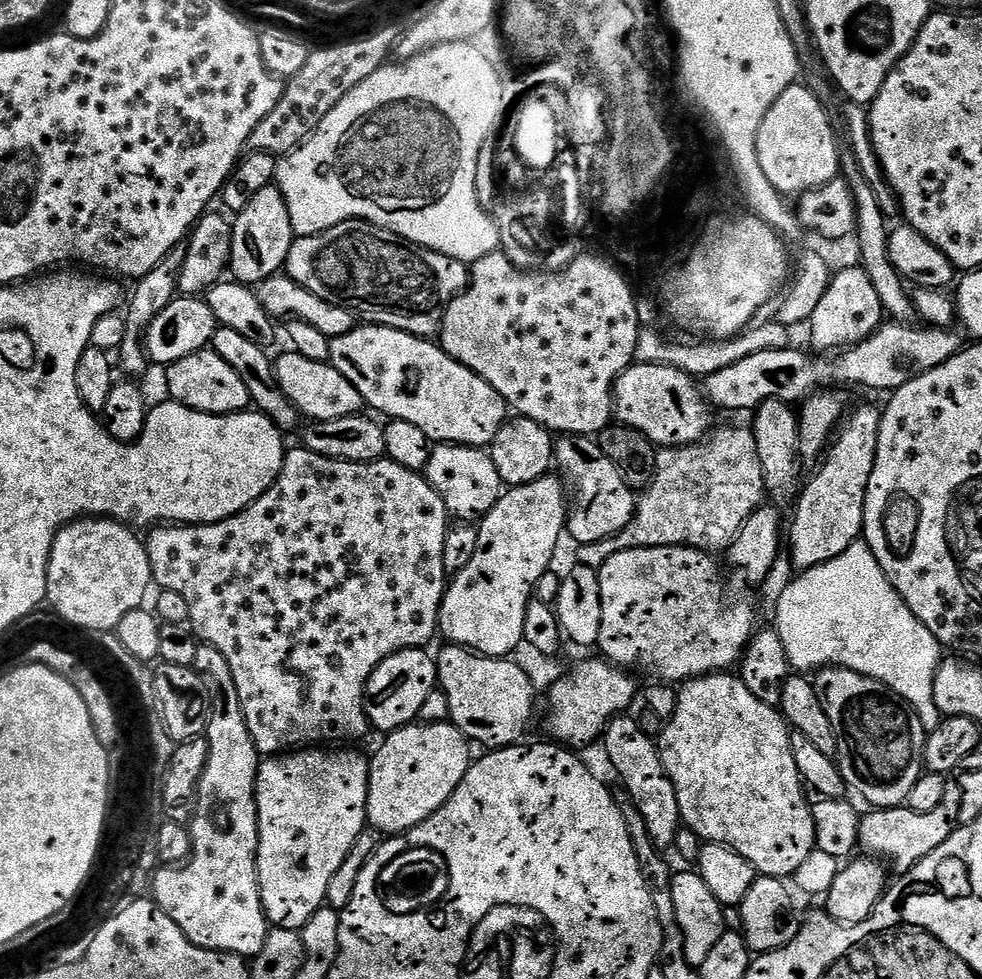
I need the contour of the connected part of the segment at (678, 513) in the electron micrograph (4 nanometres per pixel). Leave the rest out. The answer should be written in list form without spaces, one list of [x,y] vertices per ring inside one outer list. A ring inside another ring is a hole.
[[[751,427],[720,428],[717,432],[715,429],[709,431],[697,444],[687,444],[681,448],[660,448],[656,454],[656,469],[652,481],[639,493],[636,513],[626,530],[602,542],[579,545],[575,549],[577,552],[574,560],[576,564],[598,570],[614,554],[635,548],[682,546],[709,554],[723,553],[736,541],[736,535],[740,533],[744,523],[758,511],[765,500],[762,462],[758,459],[758,444],[754,442]]]

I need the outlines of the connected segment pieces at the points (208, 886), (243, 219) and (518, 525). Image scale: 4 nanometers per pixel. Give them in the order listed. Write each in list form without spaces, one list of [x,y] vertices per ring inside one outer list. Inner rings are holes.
[[[201,643],[198,654],[196,655],[196,663],[194,665],[200,677],[206,682],[208,693],[212,699],[212,714],[208,718],[208,731],[206,739],[208,741],[208,761],[206,762],[206,770],[200,779],[200,786],[196,790],[196,799],[194,807],[196,807],[196,817],[190,823],[190,831],[192,834],[192,855],[188,857],[183,866],[164,866],[161,867],[160,873],[152,876],[151,899],[155,900],[156,905],[166,914],[170,914],[170,918],[174,918],[174,922],[178,922],[178,926],[182,930],[182,934],[186,934],[186,938],[190,938],[190,942],[194,942],[200,948],[208,948],[211,952],[232,952],[235,956],[251,958],[257,956],[262,950],[262,946],[266,946],[266,938],[270,931],[268,916],[264,912],[262,906],[262,898],[260,897],[260,883],[258,882],[258,874],[256,873],[256,851],[258,850],[258,810],[256,809],[256,775],[260,769],[261,755],[257,752],[250,730],[244,721],[242,714],[242,706],[238,698],[238,690],[234,686],[234,678],[230,666],[226,662],[226,658],[222,658],[222,654],[218,654],[218,650],[213,644]]]
[[[275,186],[258,190],[258,194],[247,197],[244,209],[237,214],[232,226],[232,258],[230,272],[241,284],[259,286],[259,284],[277,275],[287,265],[290,246],[294,239],[290,210],[284,201],[284,195]]]
[[[549,474],[543,476],[540,480],[530,482],[526,486],[518,486],[517,488],[508,488],[500,497],[500,501],[494,505],[491,510],[484,515],[483,520],[479,521],[478,527],[478,550],[474,550],[474,558],[470,558],[469,564],[457,574],[451,577],[450,583],[447,585],[444,593],[444,600],[440,604],[440,623],[438,632],[441,637],[445,636],[445,641],[453,644],[459,644],[465,648],[472,649],[473,652],[481,656],[495,656],[497,658],[511,657],[515,650],[524,640],[524,623],[526,622],[526,610],[534,596],[534,586],[538,582],[538,578],[542,578],[542,574],[546,574],[552,567],[552,555],[556,552],[556,547],[560,544],[560,535],[563,537],[566,532],[568,522],[568,509],[570,507],[569,497],[566,495],[566,488],[559,479],[555,480],[555,475]]]

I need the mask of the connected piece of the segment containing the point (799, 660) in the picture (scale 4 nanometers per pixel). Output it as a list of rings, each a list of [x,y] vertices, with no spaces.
[[[863,542],[851,544],[838,558],[817,568],[801,571],[797,576],[800,577],[793,584],[786,585],[784,593],[777,598],[774,621],[789,665],[796,670],[839,666],[874,678],[896,693],[912,709],[922,722],[925,733],[933,732],[942,719],[934,702],[934,678],[936,669],[942,663],[942,646],[884,577],[882,566],[878,566],[878,558],[874,558],[870,546]]]

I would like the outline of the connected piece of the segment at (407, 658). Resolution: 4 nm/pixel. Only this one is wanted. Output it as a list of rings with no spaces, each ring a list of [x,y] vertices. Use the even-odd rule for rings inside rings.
[[[404,648],[401,652],[395,652],[388,656],[374,670],[370,682],[366,686],[364,695],[364,709],[368,715],[368,723],[373,729],[376,728],[380,734],[397,732],[400,728],[407,728],[419,717],[422,710],[422,702],[426,702],[427,696],[437,691],[438,681],[436,679],[436,662],[431,655],[427,656],[424,648]]]

